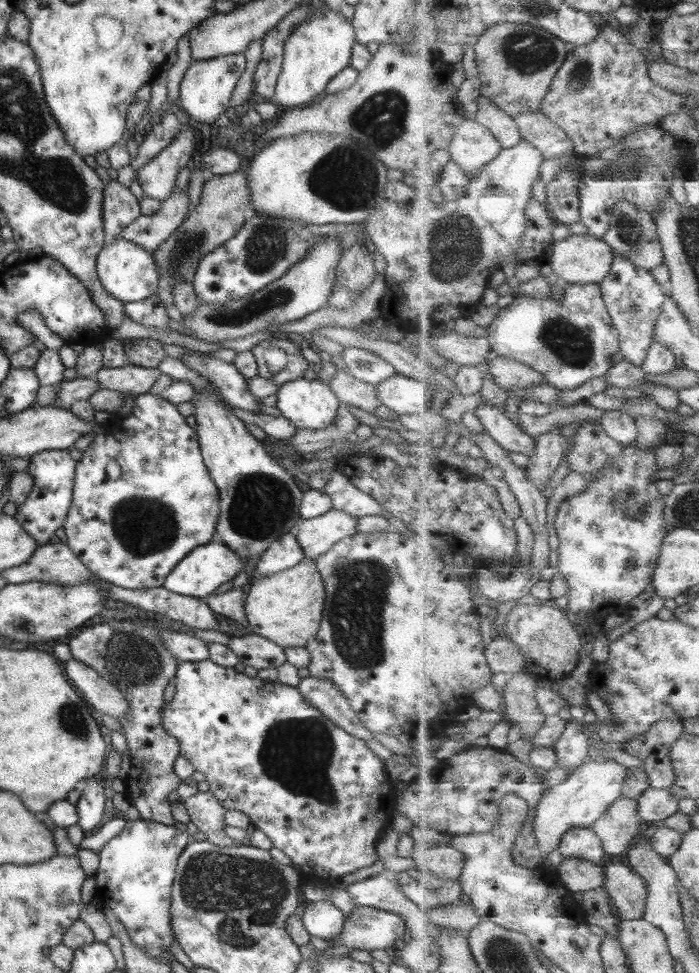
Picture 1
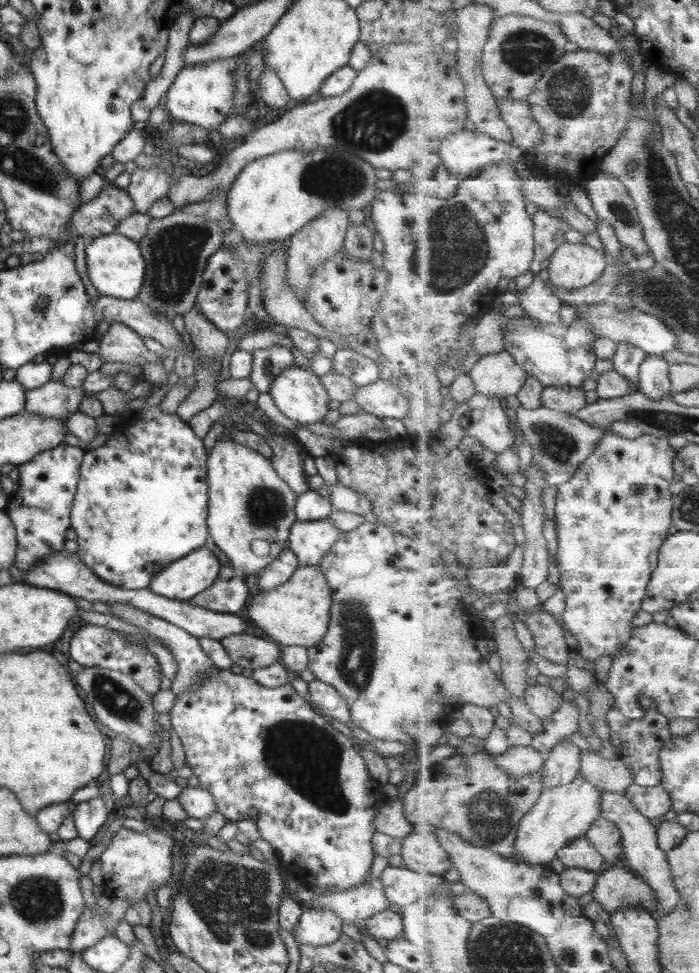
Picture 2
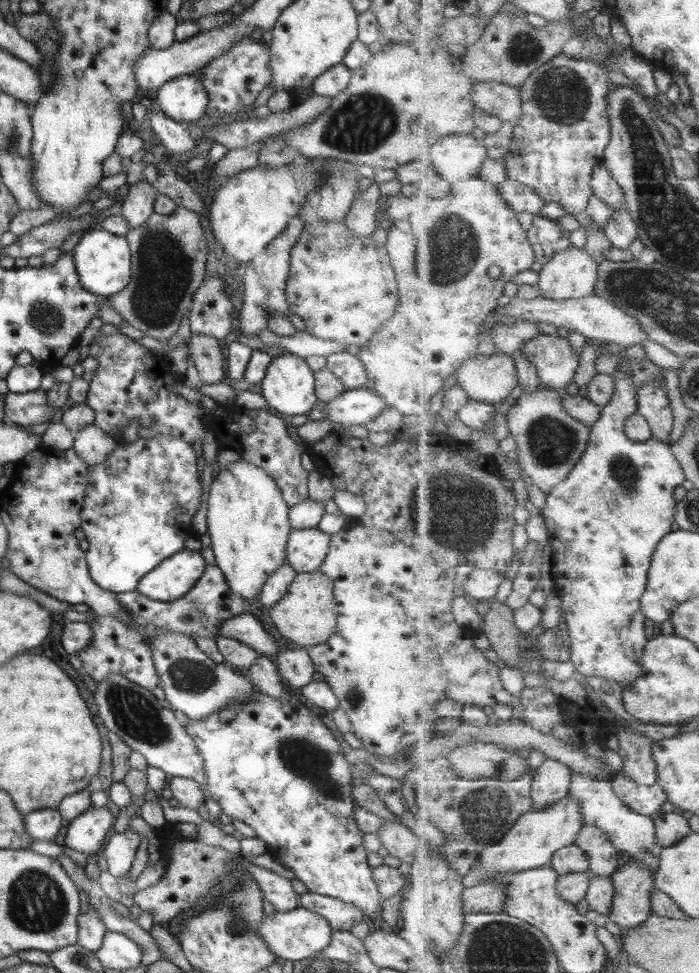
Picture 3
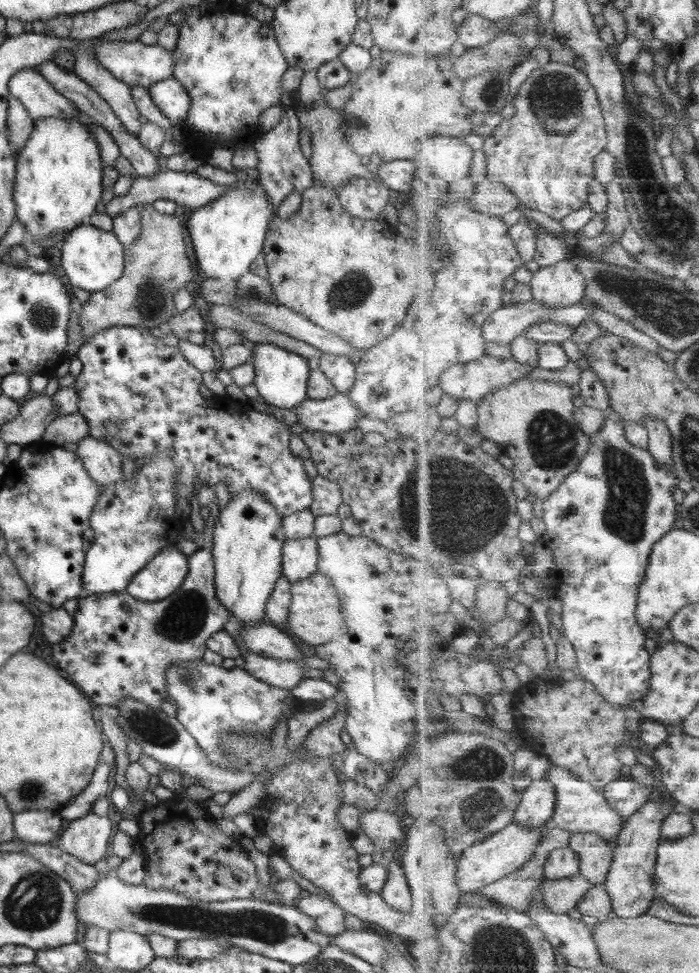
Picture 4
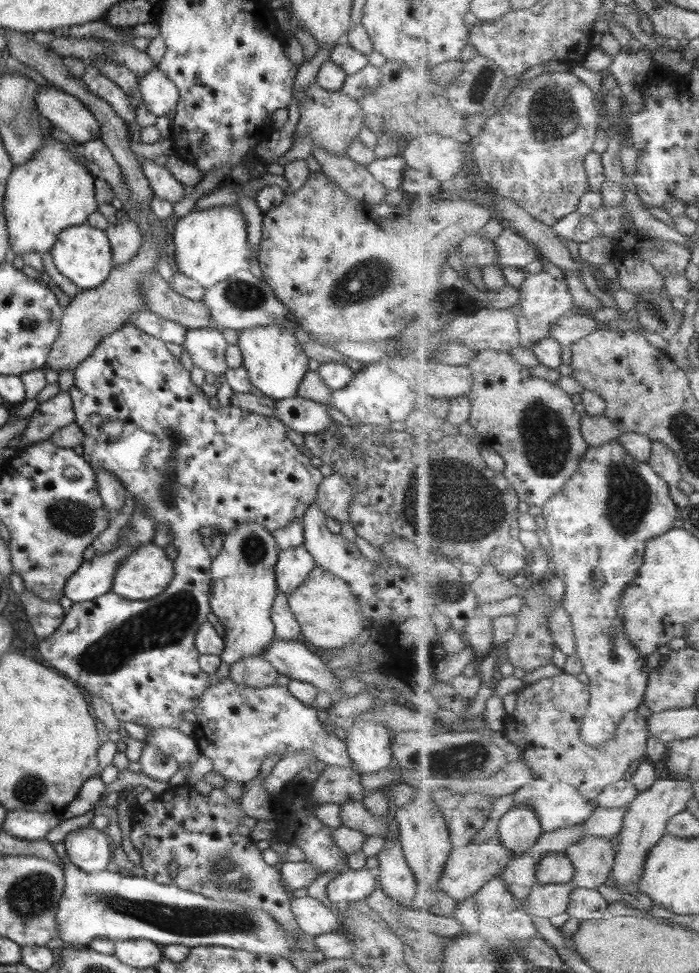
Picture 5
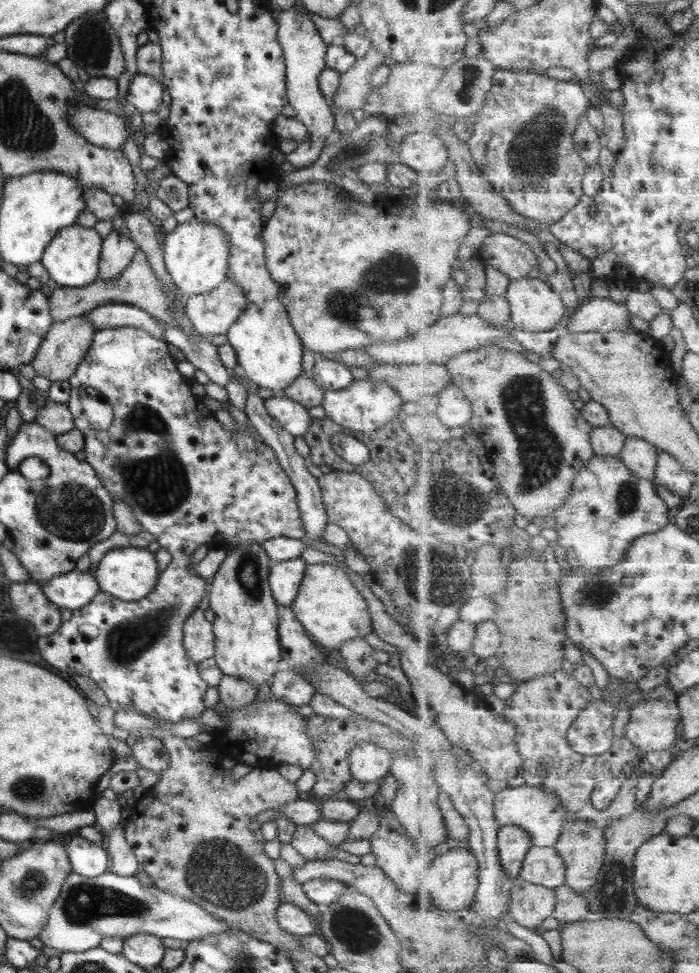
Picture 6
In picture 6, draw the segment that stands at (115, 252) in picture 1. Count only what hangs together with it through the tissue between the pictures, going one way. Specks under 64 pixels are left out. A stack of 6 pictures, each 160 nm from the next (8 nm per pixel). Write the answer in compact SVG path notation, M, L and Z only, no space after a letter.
M69 225L53 235L39 261L57 287L81 288L96 278L101 243L93 228Z

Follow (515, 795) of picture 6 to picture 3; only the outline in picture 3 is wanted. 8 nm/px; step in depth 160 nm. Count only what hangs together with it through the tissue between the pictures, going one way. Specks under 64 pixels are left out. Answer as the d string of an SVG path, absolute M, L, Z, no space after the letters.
M574 771L568 794L580 802L585 825L602 828L620 851L648 866L654 876L657 874L664 847L657 842L657 828L652 815L633 812L616 794L611 780L594 779L590 774Z

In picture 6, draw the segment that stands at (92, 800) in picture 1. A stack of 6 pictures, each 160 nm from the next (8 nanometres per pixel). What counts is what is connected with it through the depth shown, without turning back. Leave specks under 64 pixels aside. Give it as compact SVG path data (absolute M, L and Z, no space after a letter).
M75 836L66 844L66 851L72 872L79 876L95 878L107 870L108 854L103 845Z

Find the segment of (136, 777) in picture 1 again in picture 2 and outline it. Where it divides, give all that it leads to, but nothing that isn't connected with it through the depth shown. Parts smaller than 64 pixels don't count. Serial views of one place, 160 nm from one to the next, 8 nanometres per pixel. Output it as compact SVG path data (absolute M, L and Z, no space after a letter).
M87 623L70 637L68 652L69 658L83 667L96 666L116 670L130 676L143 692L149 694L149 698L153 698L152 695L161 686L158 665L154 656L145 651L143 647L135 645L133 639L123 637L123 634L113 630Z

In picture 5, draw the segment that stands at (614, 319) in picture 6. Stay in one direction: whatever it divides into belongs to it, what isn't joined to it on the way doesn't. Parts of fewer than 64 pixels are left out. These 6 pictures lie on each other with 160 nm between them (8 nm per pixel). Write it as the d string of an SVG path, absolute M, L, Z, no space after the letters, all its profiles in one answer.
M570 313L561 317L551 327L550 336L562 346L571 346L576 340L591 334L600 328L600 322L592 316Z

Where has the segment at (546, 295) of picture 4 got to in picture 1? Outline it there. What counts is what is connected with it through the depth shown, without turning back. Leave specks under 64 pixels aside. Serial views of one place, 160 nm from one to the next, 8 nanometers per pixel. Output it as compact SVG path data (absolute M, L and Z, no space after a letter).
M591 234L569 235L554 244L550 266L565 282L600 283L612 270L615 258L609 243Z

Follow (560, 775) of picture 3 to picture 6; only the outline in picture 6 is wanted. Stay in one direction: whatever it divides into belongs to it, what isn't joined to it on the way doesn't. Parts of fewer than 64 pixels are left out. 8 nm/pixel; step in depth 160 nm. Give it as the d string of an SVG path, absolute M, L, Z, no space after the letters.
M501 826L498 833L500 859L508 876L519 876L529 849L533 846L532 834L521 826Z

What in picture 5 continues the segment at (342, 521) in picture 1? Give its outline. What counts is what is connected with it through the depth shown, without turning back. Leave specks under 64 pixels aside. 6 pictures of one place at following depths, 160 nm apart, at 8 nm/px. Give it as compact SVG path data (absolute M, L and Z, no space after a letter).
M303 546L278 553L274 567L278 592L283 592L283 595L291 594L314 567L315 562Z

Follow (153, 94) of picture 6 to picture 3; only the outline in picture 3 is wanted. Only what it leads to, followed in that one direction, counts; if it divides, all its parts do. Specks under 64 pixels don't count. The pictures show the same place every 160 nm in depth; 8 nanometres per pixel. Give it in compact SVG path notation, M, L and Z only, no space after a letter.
M199 74L178 77L166 81L157 91L153 101L159 111L177 123L187 125L193 120L199 120L207 108L207 91L199 83Z

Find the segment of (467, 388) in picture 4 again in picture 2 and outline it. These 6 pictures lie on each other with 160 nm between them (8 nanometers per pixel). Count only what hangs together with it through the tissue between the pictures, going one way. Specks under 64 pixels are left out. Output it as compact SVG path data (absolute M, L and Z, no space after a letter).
M507 351L482 356L469 374L477 393L493 397L516 395L524 388L529 376Z

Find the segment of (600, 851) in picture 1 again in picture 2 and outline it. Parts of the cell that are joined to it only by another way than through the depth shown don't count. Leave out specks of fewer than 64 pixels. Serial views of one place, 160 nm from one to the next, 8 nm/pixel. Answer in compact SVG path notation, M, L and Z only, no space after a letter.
M585 836L575 839L558 853L558 862L568 868L584 868L600 872L606 867L603 854L600 853Z

